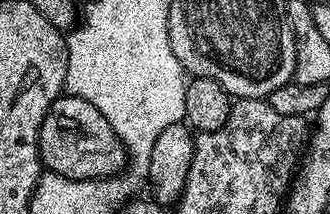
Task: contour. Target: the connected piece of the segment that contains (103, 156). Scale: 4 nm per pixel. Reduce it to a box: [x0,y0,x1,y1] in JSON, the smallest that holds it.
[38,93,128,181]

